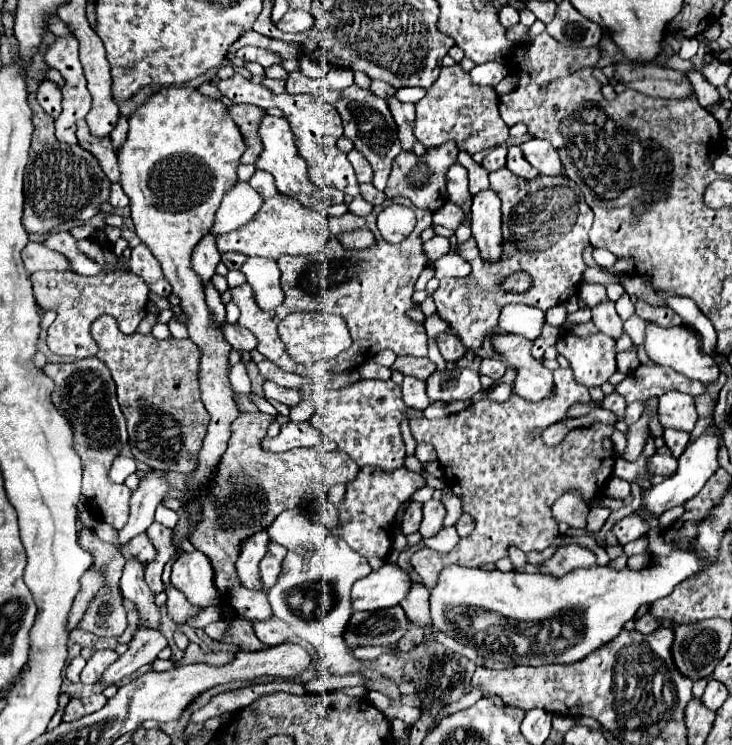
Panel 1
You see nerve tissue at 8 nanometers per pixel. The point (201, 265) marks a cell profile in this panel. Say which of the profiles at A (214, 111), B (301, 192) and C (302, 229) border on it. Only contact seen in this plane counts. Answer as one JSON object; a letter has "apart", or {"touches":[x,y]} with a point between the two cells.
{"A":{"touches":[190,263]},"B":"apart","C":{"touches":[216,247]}}

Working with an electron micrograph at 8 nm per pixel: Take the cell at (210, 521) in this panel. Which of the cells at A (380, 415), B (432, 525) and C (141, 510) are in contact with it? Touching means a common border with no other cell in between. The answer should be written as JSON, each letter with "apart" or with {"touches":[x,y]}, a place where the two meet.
{"A":{"touches":[349,457]},"B":"apart","C":"apart"}

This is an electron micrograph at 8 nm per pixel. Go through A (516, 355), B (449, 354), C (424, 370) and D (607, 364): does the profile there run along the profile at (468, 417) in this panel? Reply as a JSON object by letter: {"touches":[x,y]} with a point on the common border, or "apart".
{"A":{"touches":[541,398]},"B":"apart","C":"apart","D":{"touches":[575,380]}}

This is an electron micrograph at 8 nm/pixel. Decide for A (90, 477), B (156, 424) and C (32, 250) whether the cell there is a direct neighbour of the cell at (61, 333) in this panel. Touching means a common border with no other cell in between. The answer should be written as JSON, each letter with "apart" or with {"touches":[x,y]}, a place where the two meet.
{"A":{"touches":[86,357]},"B":{"touches":[117,325]},"C":{"touches":[50,270]}}

